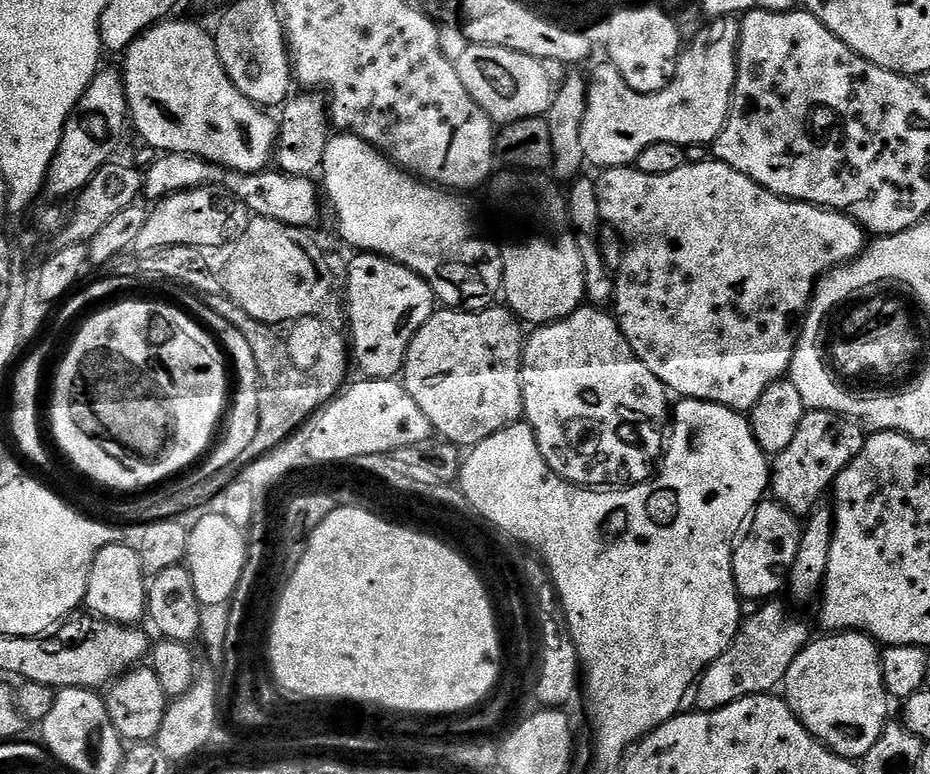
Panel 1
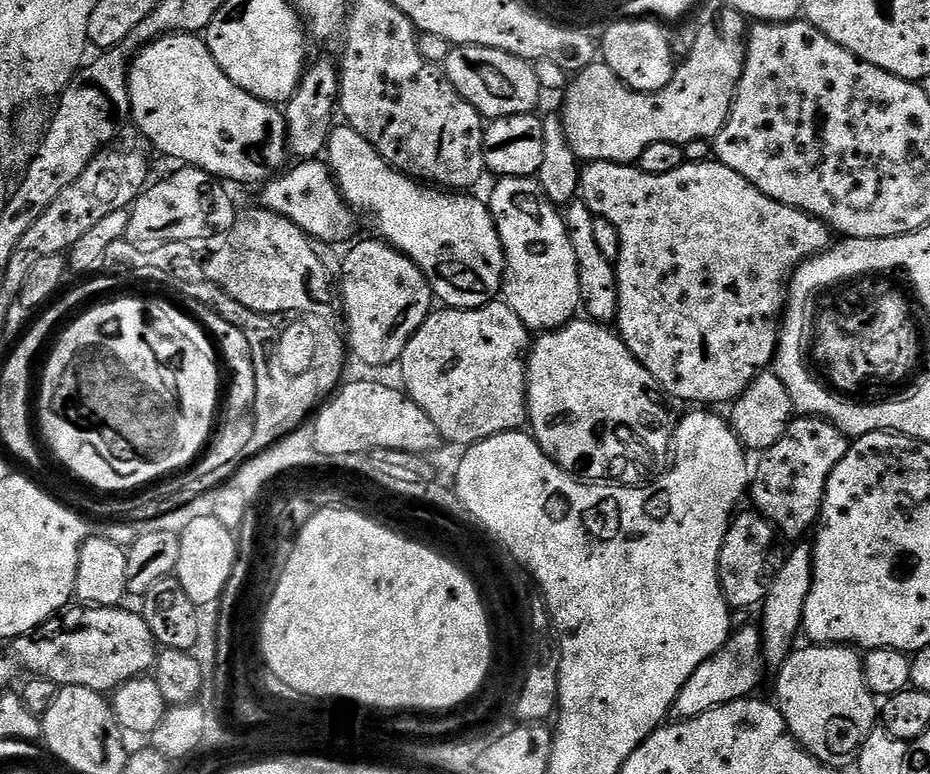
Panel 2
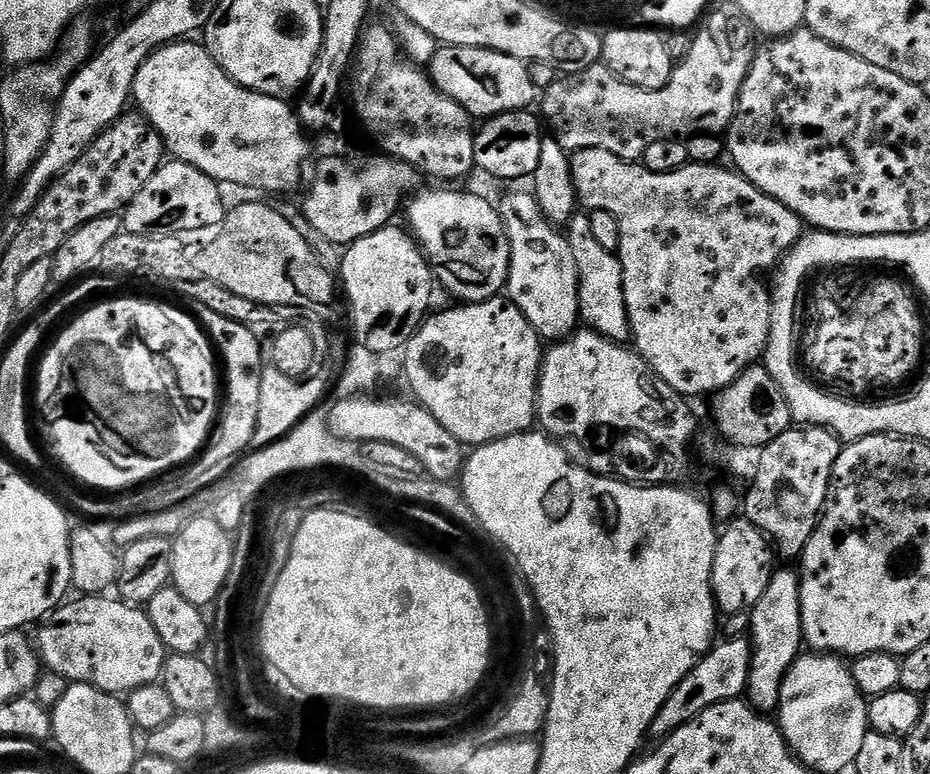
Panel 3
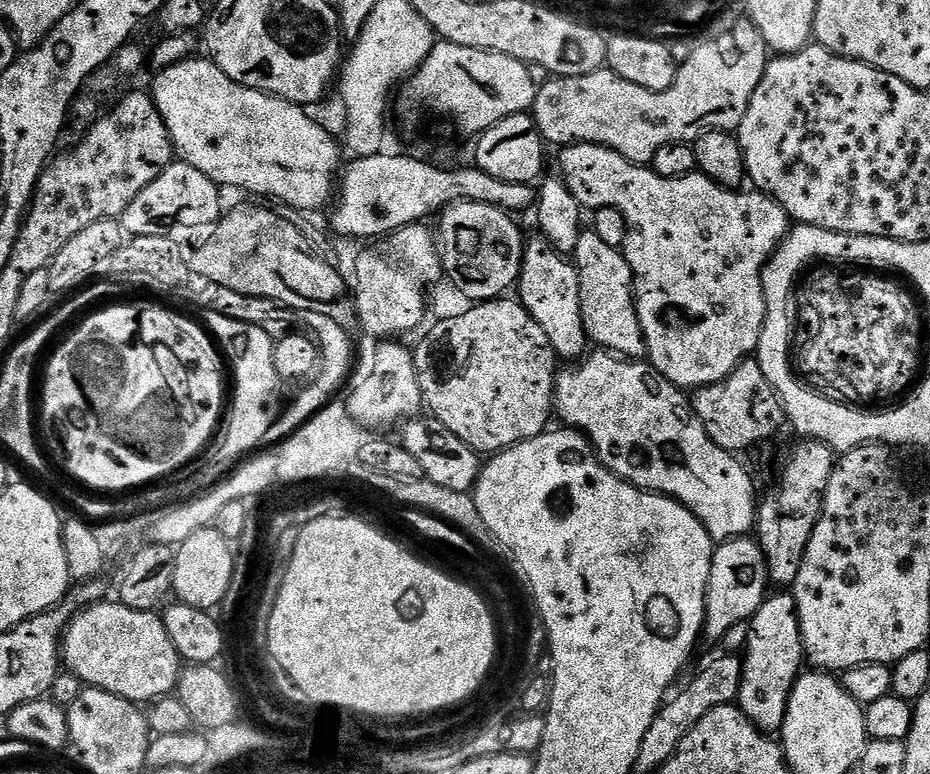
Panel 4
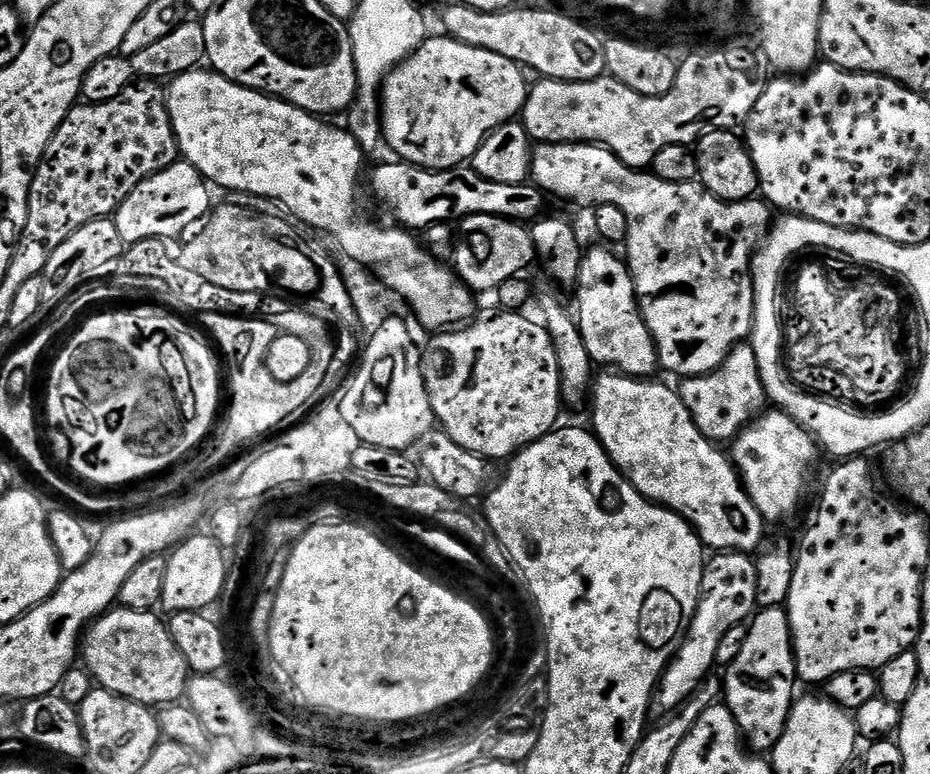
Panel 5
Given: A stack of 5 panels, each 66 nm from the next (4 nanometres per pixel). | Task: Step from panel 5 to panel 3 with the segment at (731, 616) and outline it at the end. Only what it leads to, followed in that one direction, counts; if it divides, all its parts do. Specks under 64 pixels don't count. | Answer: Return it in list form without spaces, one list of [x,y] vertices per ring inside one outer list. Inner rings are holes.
[[[746,518],[733,519],[725,528],[728,529],[719,533],[714,550],[712,592],[721,613],[744,614],[754,607],[762,594],[766,594],[766,586],[770,586],[774,549],[764,532]]]

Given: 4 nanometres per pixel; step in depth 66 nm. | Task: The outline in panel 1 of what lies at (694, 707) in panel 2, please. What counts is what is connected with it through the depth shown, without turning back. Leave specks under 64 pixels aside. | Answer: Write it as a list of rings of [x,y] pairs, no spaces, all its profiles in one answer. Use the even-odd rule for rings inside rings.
[[[780,602],[761,603],[757,607],[760,609],[752,616],[754,623],[768,624],[768,632],[756,632],[753,636],[741,635],[710,667],[704,669],[694,688],[695,707],[699,711],[713,712],[730,702],[741,700],[747,696],[772,694],[783,685],[786,670],[790,670],[790,662],[794,662],[796,655],[803,650],[805,644],[809,643],[810,635],[808,636],[808,628],[802,621],[795,620],[782,605],[776,603]]]

